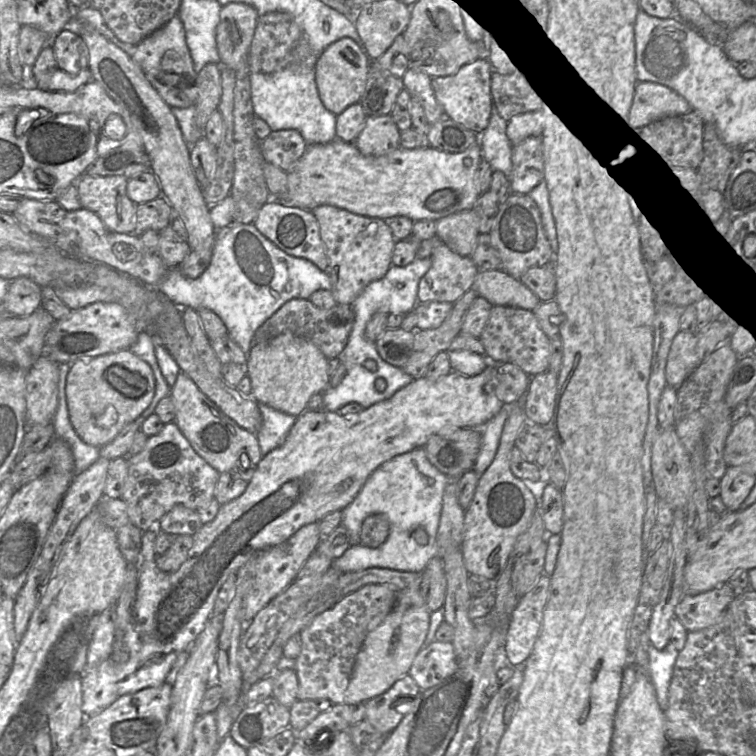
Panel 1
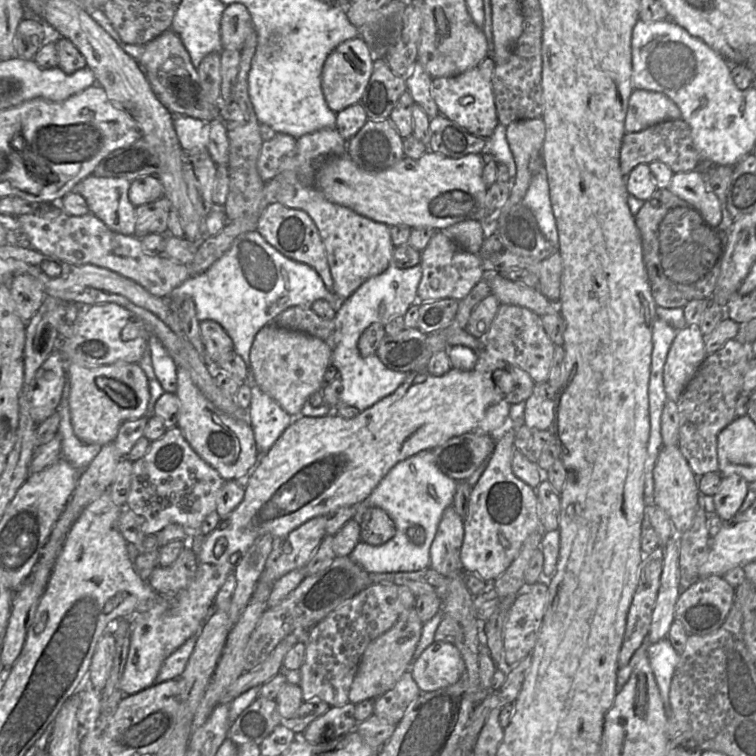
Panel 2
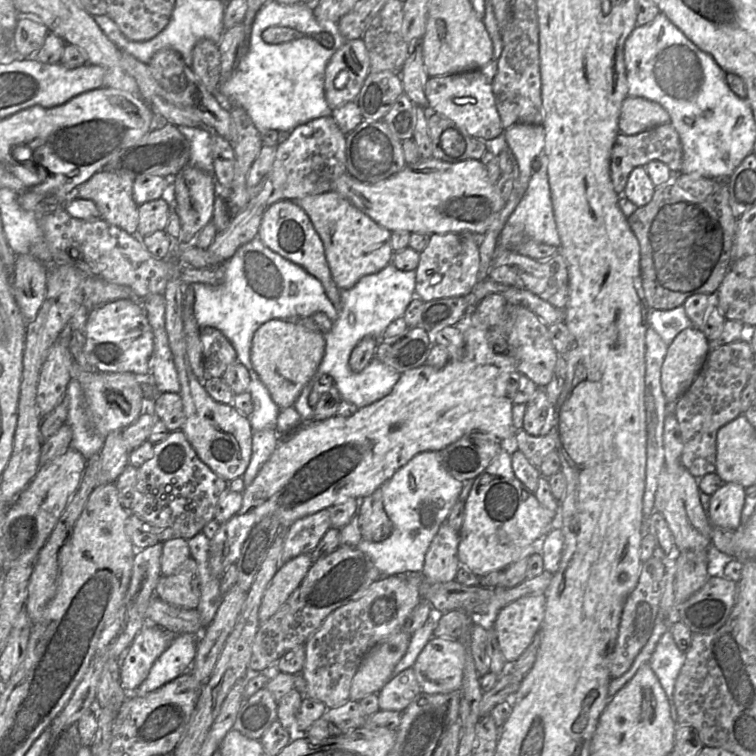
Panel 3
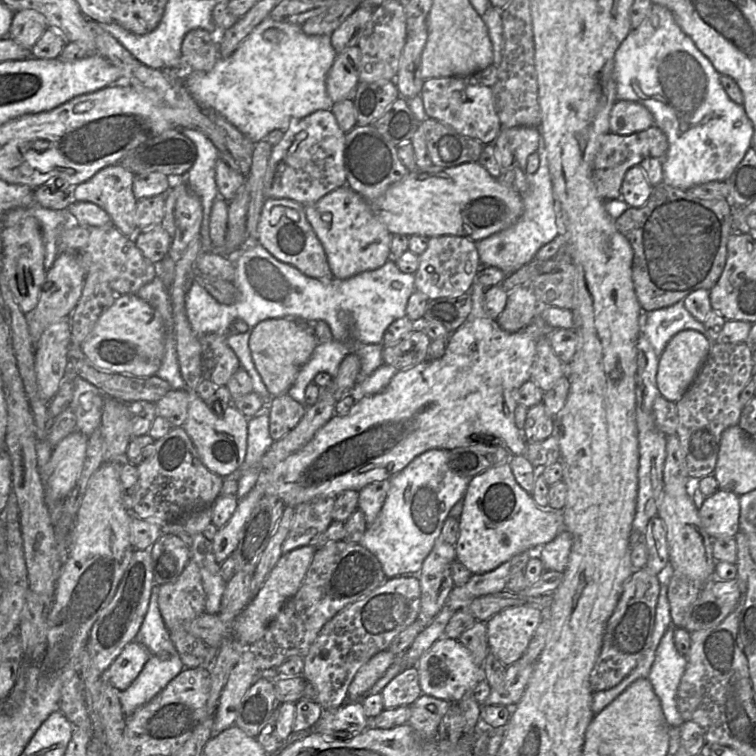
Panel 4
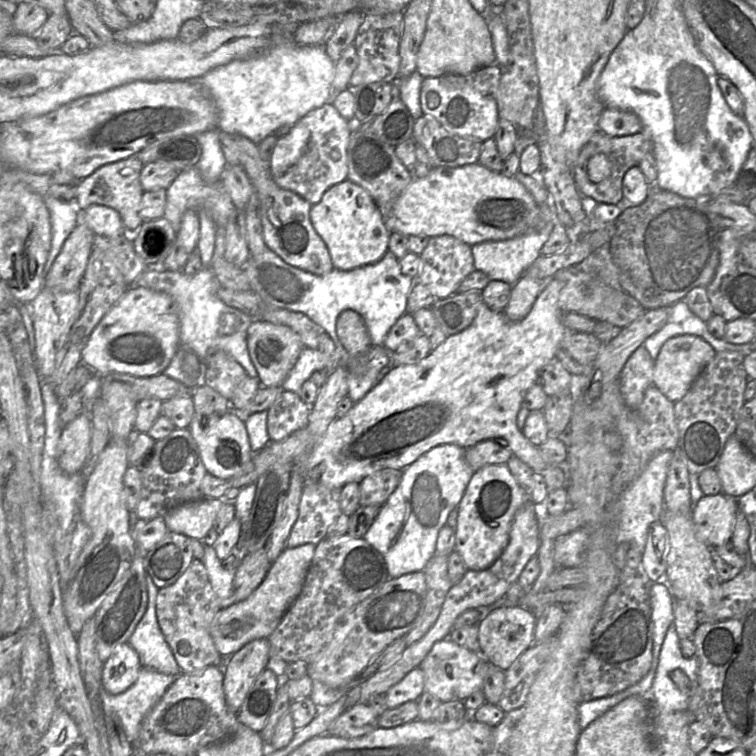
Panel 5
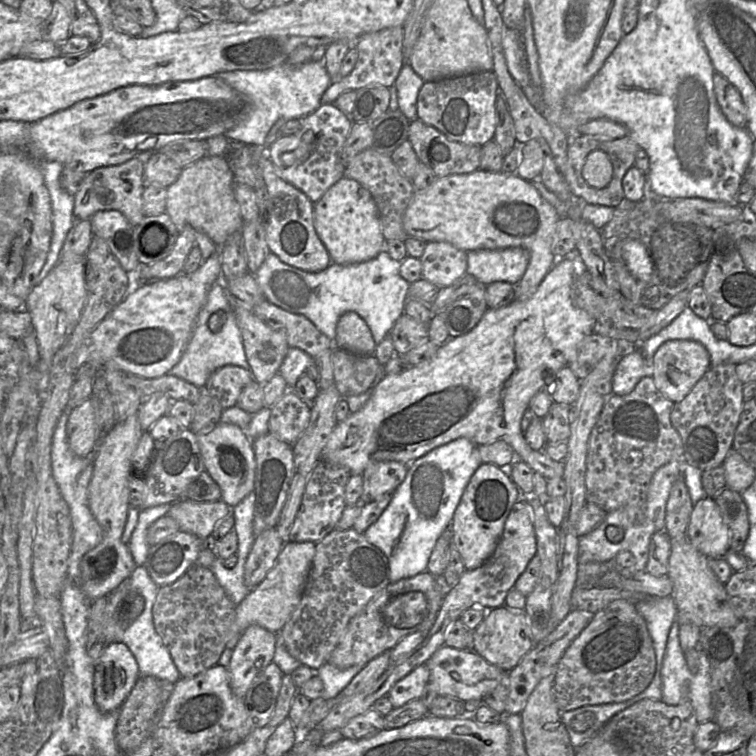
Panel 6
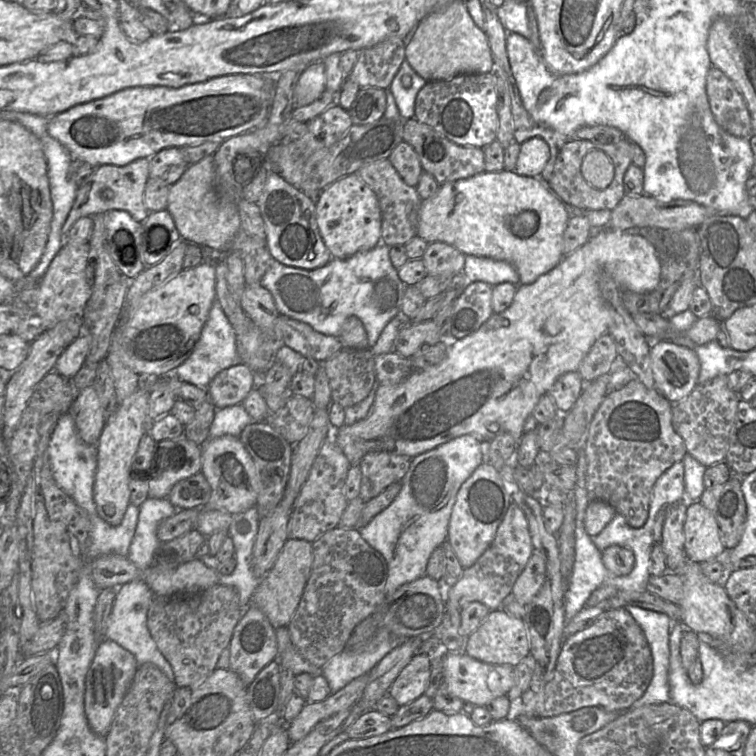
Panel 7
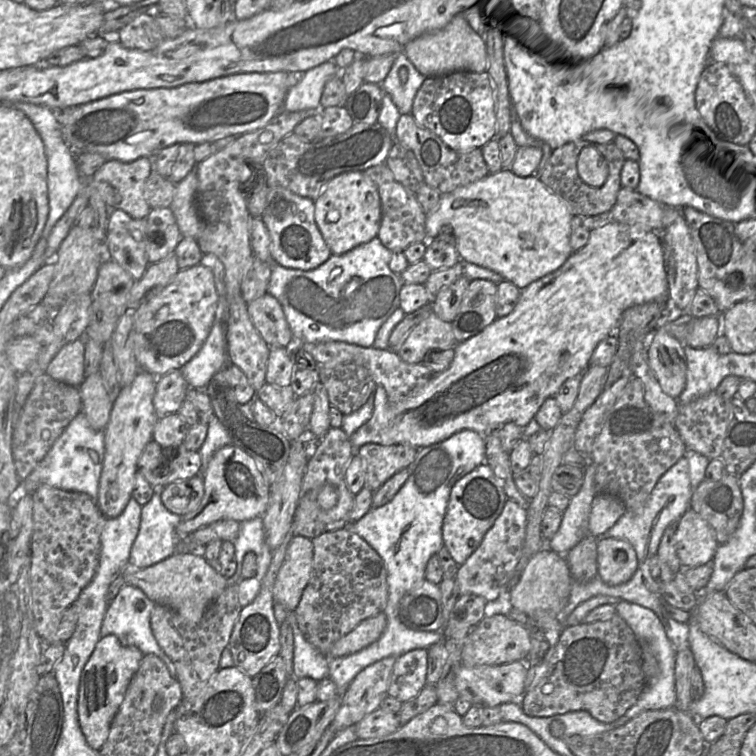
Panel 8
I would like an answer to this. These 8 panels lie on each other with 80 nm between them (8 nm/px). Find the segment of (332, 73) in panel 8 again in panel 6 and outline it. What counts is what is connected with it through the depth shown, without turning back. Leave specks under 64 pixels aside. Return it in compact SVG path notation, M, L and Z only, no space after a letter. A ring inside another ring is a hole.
M310 60L301 65L281 64L267 70L235 70L218 75L245 99L244 117L224 135L206 140L207 155L226 157L229 142L265 148L268 132L276 121L301 119L313 113L321 104L323 93L332 83L323 61Z

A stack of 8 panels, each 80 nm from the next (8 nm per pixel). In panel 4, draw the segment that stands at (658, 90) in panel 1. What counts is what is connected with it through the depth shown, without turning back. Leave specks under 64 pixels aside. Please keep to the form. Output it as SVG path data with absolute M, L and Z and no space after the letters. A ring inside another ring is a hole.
M617 100L609 118L610 133L628 136L655 125L653 115L642 104Z

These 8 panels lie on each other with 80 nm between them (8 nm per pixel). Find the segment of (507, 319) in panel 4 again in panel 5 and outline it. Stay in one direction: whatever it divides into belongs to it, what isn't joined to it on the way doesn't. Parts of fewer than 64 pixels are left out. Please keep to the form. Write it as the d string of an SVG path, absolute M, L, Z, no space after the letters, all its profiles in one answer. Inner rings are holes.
M522 276L512 286L509 302L503 312L505 316L514 322L524 319L531 311L545 282Z

